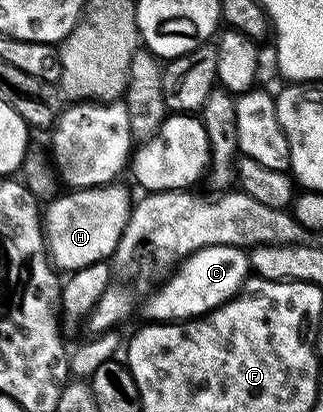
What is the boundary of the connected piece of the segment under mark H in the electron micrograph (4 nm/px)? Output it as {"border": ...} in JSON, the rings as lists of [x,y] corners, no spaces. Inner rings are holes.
{"border":[[[121,182],[70,189],[48,201],[42,227],[51,263],[58,271],[73,273],[87,264],[108,261],[117,251],[132,207],[133,196]]]}

